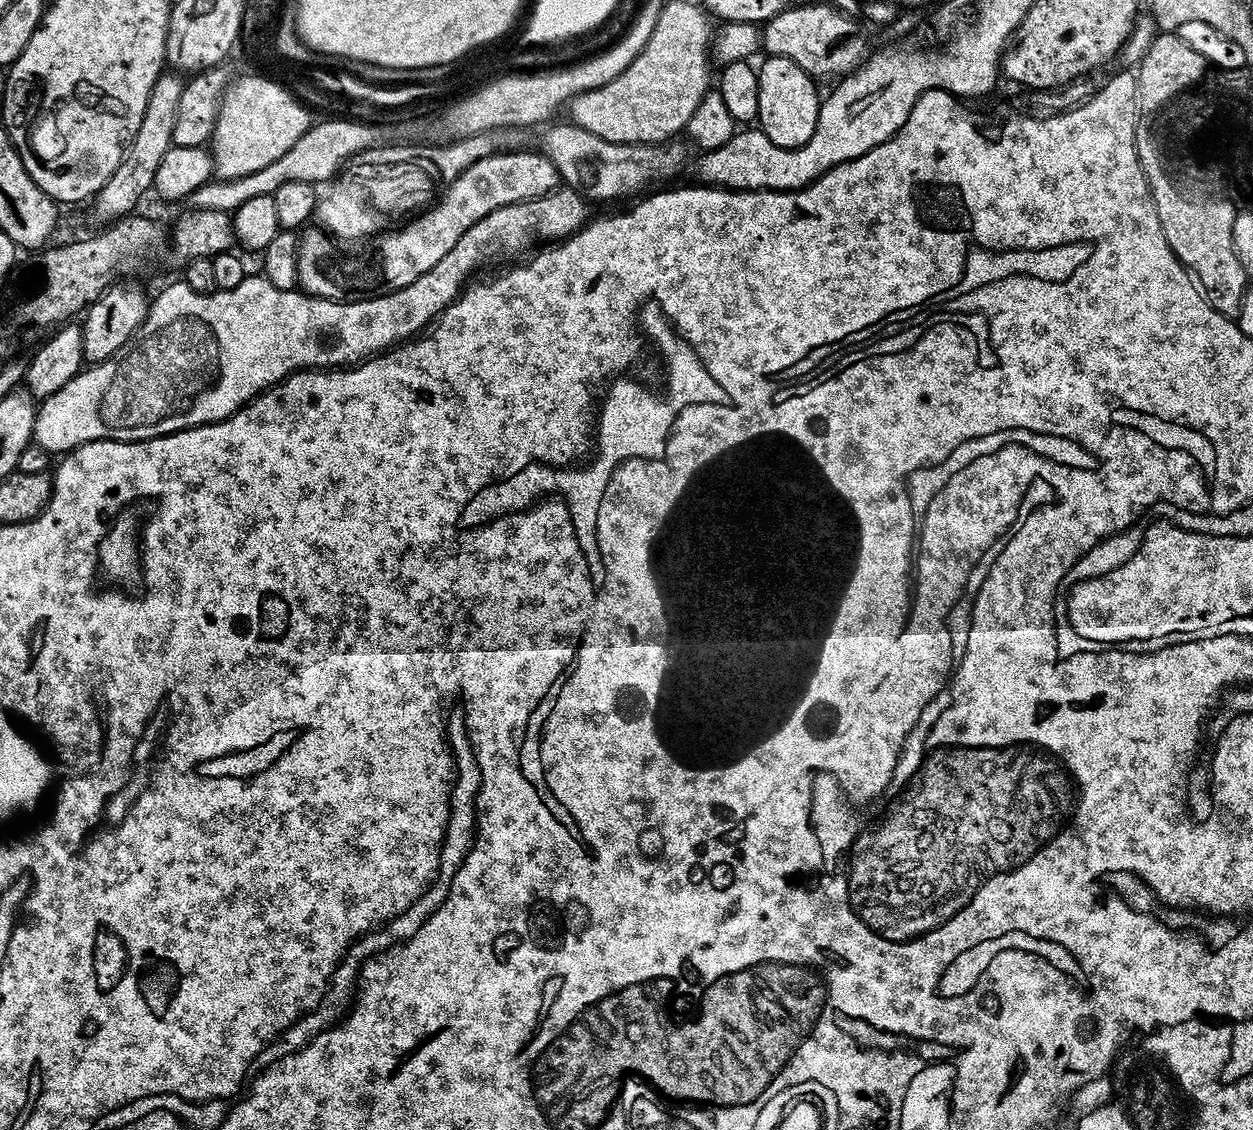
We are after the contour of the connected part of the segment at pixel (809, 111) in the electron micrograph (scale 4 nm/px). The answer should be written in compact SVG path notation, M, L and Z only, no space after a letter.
M768 56L764 65L758 68L758 121L759 131L774 142L774 146L797 148L814 134L818 126L818 114L822 103L822 92L819 92L817 81L802 70L790 58Z

